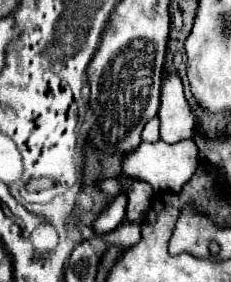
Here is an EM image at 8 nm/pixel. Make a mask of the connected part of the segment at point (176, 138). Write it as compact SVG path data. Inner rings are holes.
M179 75L163 79L161 87L161 107L157 113L161 121L161 141L179 143L185 137L193 137L195 115L183 95L183 85Z

